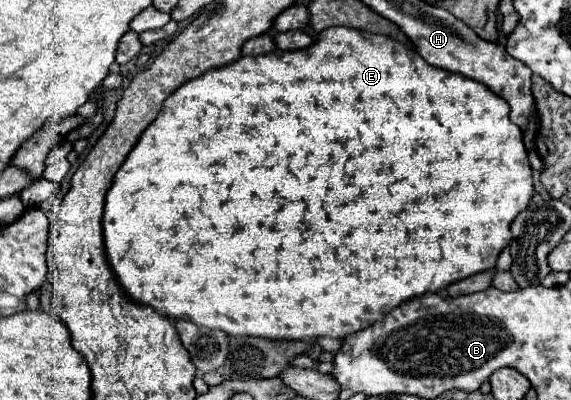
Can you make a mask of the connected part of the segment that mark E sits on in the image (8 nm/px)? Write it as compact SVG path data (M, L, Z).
M337 26L337 28L327 28L325 32L319 32L319 36L315 38L315 42L309 48L295 50L295 52L273 50L263 56L243 56L229 66L209 70L203 76L189 80L181 88L177 88L177 92L173 92L165 100L159 116L141 134L139 144L135 144L135 148L129 152L127 160L123 162L123 168L113 178L113 186L109 188L109 194L105 198L105 214L103 214L105 252L109 258L109 264L111 264L113 272L117 274L117 280L125 288L125 292L129 296L133 296L133 300L137 300L139 304L149 304L149 306L157 308L157 312L167 318L185 318L187 316L197 326L217 328L217 330L227 332L229 336L261 336L261 338L271 338L271 340L303 340L303 338L329 336L329 338L341 340L347 334L353 334L357 330L367 328L373 322L383 320L387 312L391 312L393 308L397 308L405 300L411 300L411 298L427 294L427 292L443 290L445 286L449 286L457 280L463 280L463 278L469 278L477 272L485 272L485 270L495 268L495 260L497 260L499 252L511 242L509 226L515 220L515 216L521 214L529 206L533 192L535 192L533 170L529 166L529 156L527 156L527 150L523 144L523 130L511 122L509 104L503 98L493 94L481 82L473 82L471 78L465 78L461 74L453 74L453 72L447 72L447 70L441 70L441 68L427 64L413 48L407 48L389 36Z

